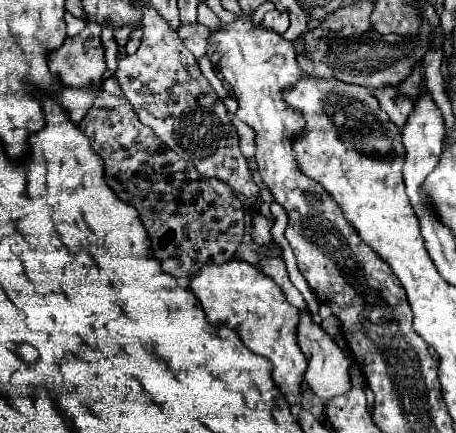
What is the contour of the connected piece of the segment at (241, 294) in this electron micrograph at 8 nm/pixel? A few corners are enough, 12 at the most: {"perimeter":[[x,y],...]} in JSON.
{"perimeter":[[208,263],[190,279],[208,323],[270,359],[288,405],[308,359],[298,309],[258,267]]}

